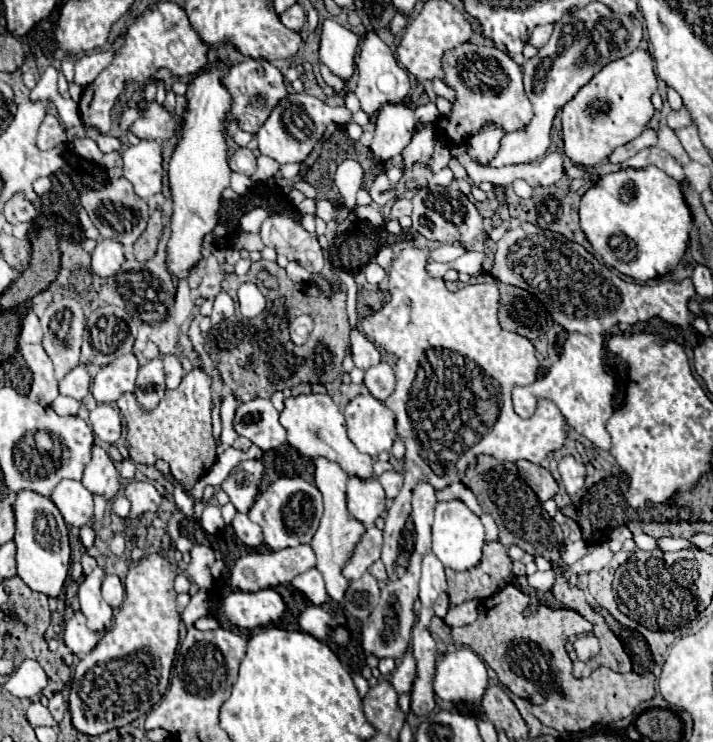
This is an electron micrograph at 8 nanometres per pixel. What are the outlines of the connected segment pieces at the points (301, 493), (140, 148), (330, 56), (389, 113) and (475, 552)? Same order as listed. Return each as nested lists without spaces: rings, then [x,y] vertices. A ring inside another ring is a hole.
[[[280,477],[260,493],[248,517],[262,527],[264,543],[270,549],[286,549],[310,543],[320,525],[322,513],[322,493],[314,483],[308,483],[302,477]]]
[[[144,139],[136,147],[128,147],[122,153],[122,169],[124,169],[124,177],[132,183],[138,197],[148,199],[148,197],[160,193],[160,189],[162,189],[162,149],[160,149],[160,143]]]
[[[326,19],[320,39],[320,61],[338,77],[350,79],[354,73],[354,55],[358,35],[342,27],[334,19]]]
[[[386,103],[376,113],[372,153],[388,161],[402,153],[414,135],[414,109],[404,103]]]
[[[438,501],[434,511],[432,523],[432,553],[442,561],[444,567],[454,571],[468,571],[476,567],[482,559],[482,545],[484,545],[484,527],[480,517],[474,515],[466,503],[454,501]]]

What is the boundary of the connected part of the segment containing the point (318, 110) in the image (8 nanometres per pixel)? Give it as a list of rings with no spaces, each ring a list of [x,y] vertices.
[[[292,93],[286,99],[282,99],[272,115],[266,119],[266,123],[256,133],[258,149],[262,155],[278,161],[278,163],[302,163],[316,141],[322,137],[326,125],[330,121],[336,121],[338,125],[345,125],[352,119],[352,113],[346,107],[330,107],[328,103],[306,95],[306,93]]]

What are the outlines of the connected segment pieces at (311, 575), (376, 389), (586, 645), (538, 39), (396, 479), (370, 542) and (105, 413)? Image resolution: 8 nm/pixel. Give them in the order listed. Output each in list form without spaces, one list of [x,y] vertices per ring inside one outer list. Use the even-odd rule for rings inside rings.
[[[310,569],[310,571],[294,577],[292,587],[302,591],[314,605],[324,605],[328,601],[324,579],[322,579],[322,573],[318,569]]]
[[[380,363],[376,367],[370,367],[364,375],[364,385],[368,391],[378,399],[384,401],[392,395],[394,391],[394,373],[388,363]]]
[[[582,635],[582,637],[578,637],[578,639],[576,639],[574,647],[576,647],[578,659],[588,661],[590,657],[594,657],[594,655],[598,653],[600,643],[598,643],[598,639],[596,639],[596,637],[592,637],[592,635]]]
[[[538,25],[538,27],[530,33],[528,43],[534,45],[536,49],[540,49],[540,47],[544,47],[546,41],[550,39],[550,33],[552,33],[552,25]]]
[[[384,471],[378,481],[382,483],[384,491],[386,491],[386,497],[388,499],[394,499],[398,495],[398,491],[402,489],[402,475],[398,471]]]
[[[378,527],[366,529],[358,545],[352,549],[352,555],[348,557],[346,565],[342,567],[342,575],[348,581],[358,579],[364,571],[368,571],[368,567],[374,561],[380,559],[380,551],[382,551],[382,531]]]
[[[98,405],[90,411],[90,427],[100,441],[116,443],[120,439],[120,415],[112,405]]]

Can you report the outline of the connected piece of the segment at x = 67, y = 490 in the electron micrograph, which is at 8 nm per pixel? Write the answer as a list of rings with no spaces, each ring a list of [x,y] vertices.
[[[64,479],[54,489],[50,499],[60,509],[66,525],[70,525],[70,527],[84,527],[92,519],[94,503],[92,503],[90,491],[80,481]]]

